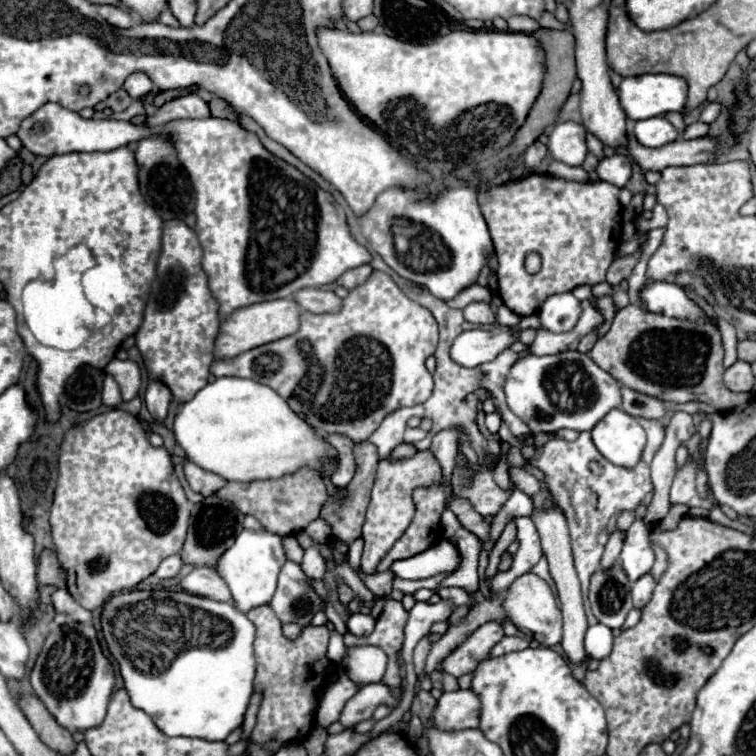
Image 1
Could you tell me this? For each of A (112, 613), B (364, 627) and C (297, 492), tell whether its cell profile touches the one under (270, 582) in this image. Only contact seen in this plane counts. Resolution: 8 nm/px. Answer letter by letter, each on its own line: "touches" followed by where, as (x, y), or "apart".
A: touches (238, 609)
B: apart
C: touches (272, 532)

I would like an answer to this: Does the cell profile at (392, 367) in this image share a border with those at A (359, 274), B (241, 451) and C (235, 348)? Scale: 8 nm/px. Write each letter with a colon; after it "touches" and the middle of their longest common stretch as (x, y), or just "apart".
A: touches (361, 283)
B: touches (276, 393)
C: touches (264, 343)

